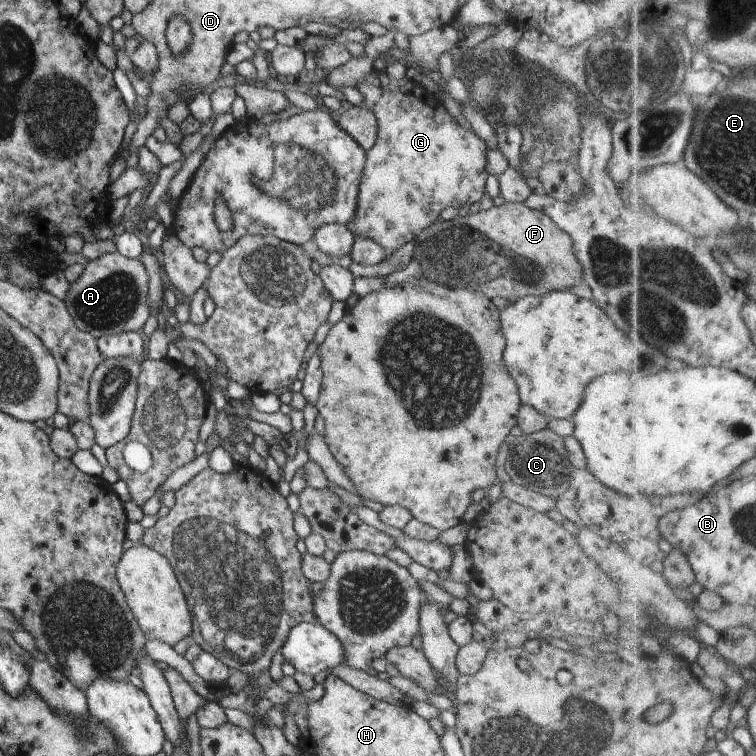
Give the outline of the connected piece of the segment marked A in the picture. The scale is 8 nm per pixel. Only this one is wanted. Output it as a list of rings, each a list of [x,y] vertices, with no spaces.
[[[116,250],[91,259],[83,266],[83,273],[70,284],[63,304],[75,326],[88,332],[94,339],[139,330],[148,312],[148,274],[142,261],[127,258]]]

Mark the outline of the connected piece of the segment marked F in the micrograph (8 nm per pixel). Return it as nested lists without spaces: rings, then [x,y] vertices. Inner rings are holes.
[[[503,203],[486,211],[457,216],[441,222],[438,218],[415,238],[413,258],[420,264],[419,274],[449,288],[468,288],[482,292],[488,299],[500,296],[509,302],[524,296],[541,296],[553,291],[567,291],[582,279],[579,261],[575,258],[569,235],[546,214],[529,209],[523,203]]]

